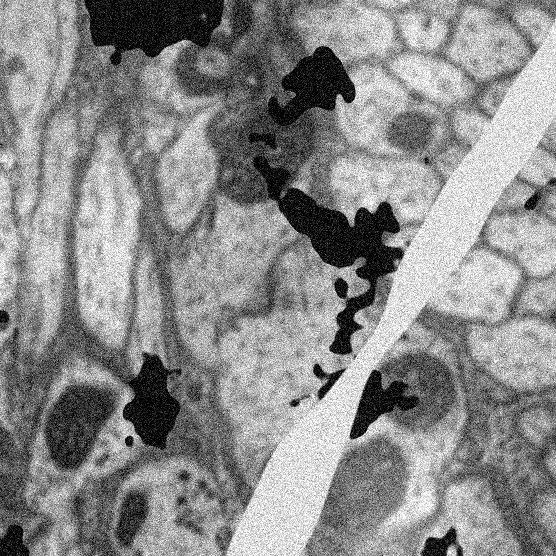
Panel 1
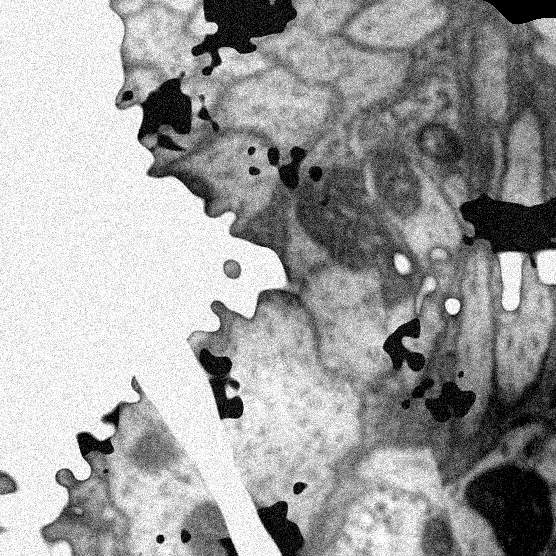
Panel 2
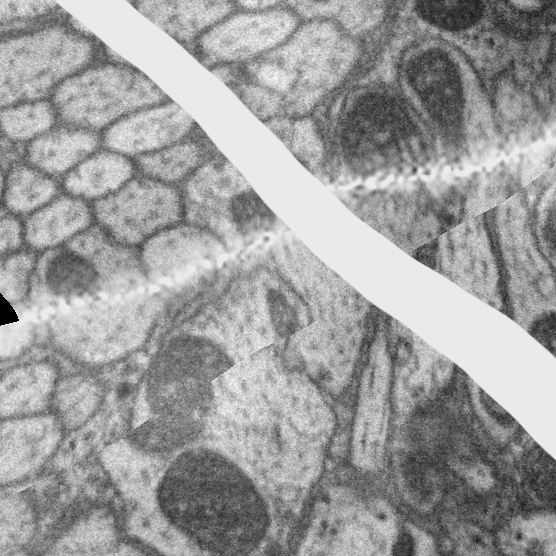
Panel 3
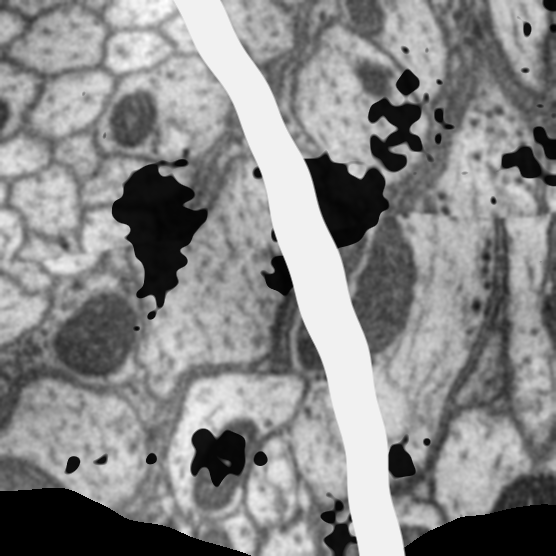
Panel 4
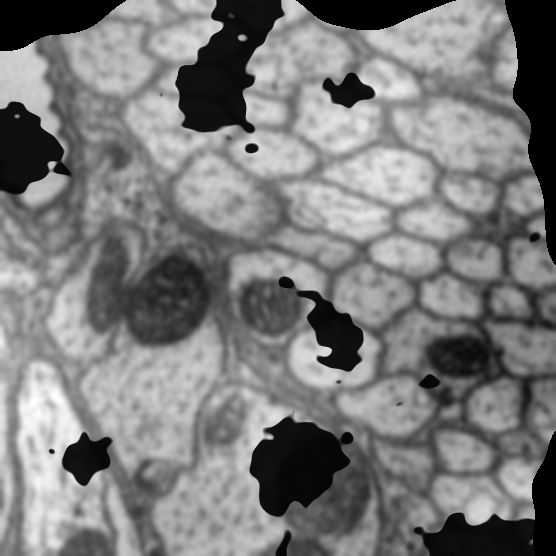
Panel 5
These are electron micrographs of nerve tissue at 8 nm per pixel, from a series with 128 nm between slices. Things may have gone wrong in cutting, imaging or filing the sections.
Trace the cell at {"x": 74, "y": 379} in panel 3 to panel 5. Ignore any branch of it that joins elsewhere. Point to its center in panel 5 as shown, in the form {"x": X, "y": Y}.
{"x": 416, "y": 464}

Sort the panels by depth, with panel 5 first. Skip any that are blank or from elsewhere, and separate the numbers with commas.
5, 3, 1, 2, 4

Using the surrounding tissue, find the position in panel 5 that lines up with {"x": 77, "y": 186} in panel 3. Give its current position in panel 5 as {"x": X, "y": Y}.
{"x": 450, "y": 269}

